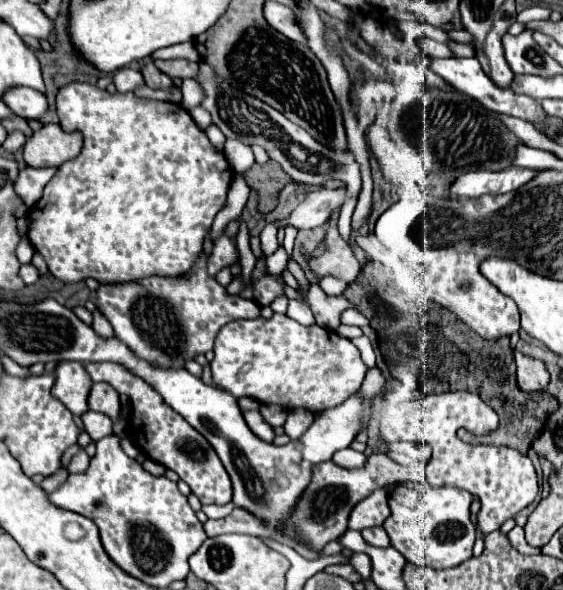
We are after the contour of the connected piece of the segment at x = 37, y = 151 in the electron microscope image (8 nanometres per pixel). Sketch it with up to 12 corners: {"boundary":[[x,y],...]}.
{"boundary":[[46,124],[24,144],[32,168],[62,166],[82,150],[80,132]]}

